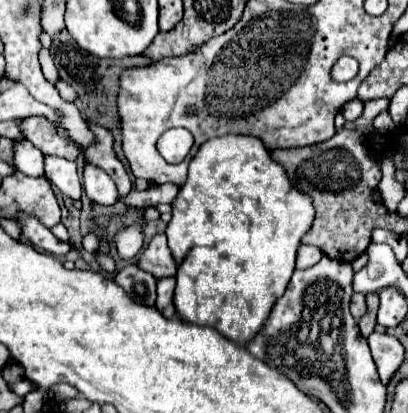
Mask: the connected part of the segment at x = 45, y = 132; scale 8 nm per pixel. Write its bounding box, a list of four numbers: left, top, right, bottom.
[21,117,79,161]

